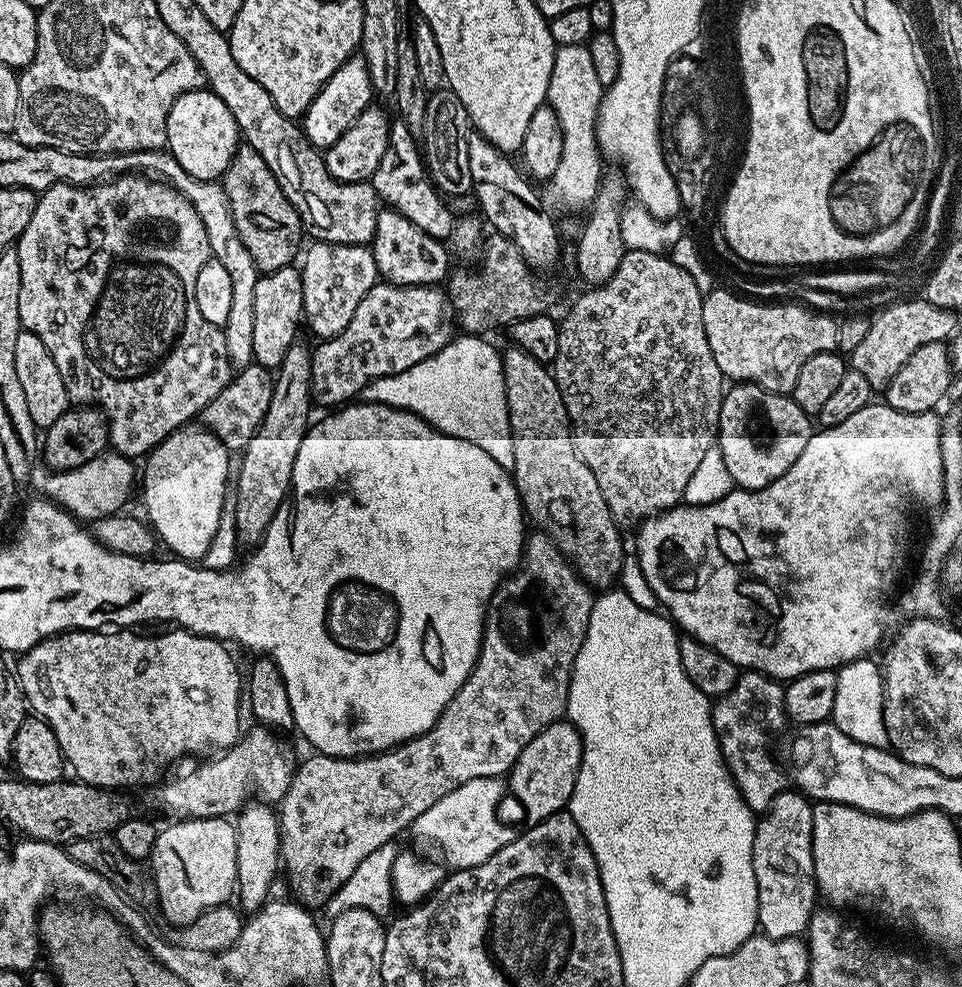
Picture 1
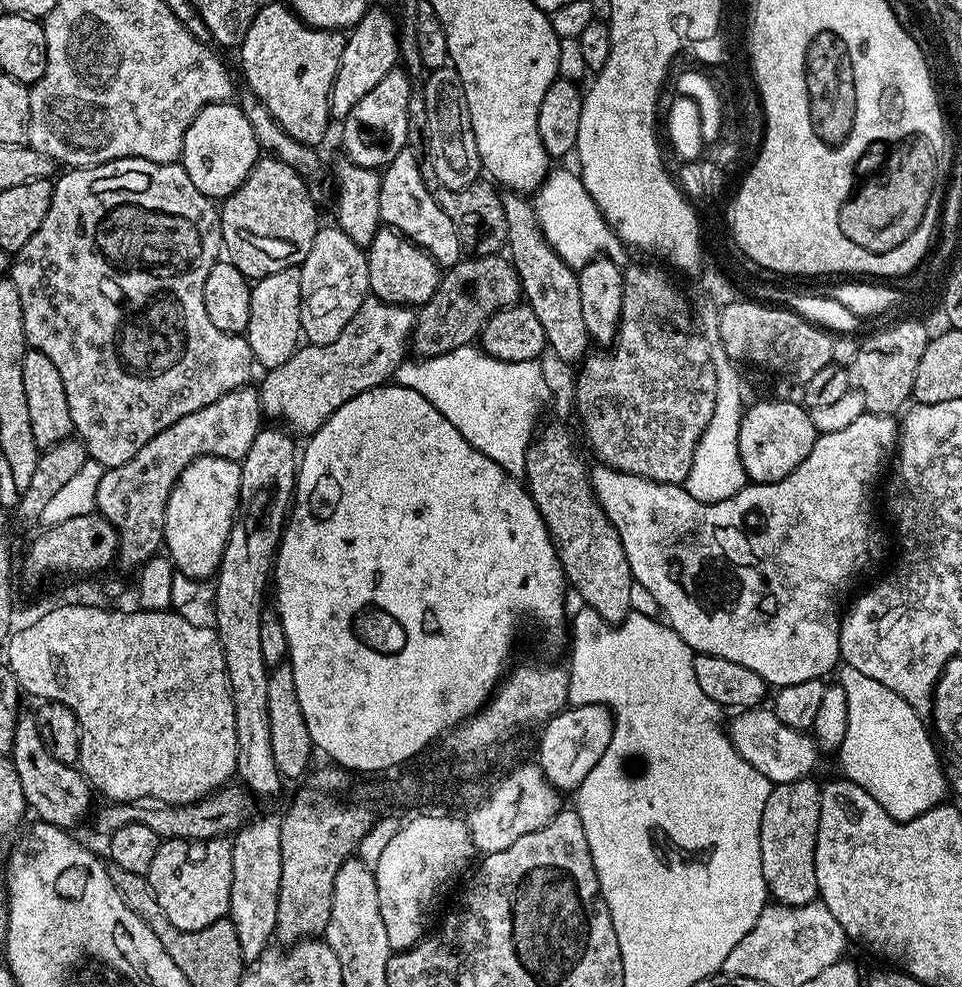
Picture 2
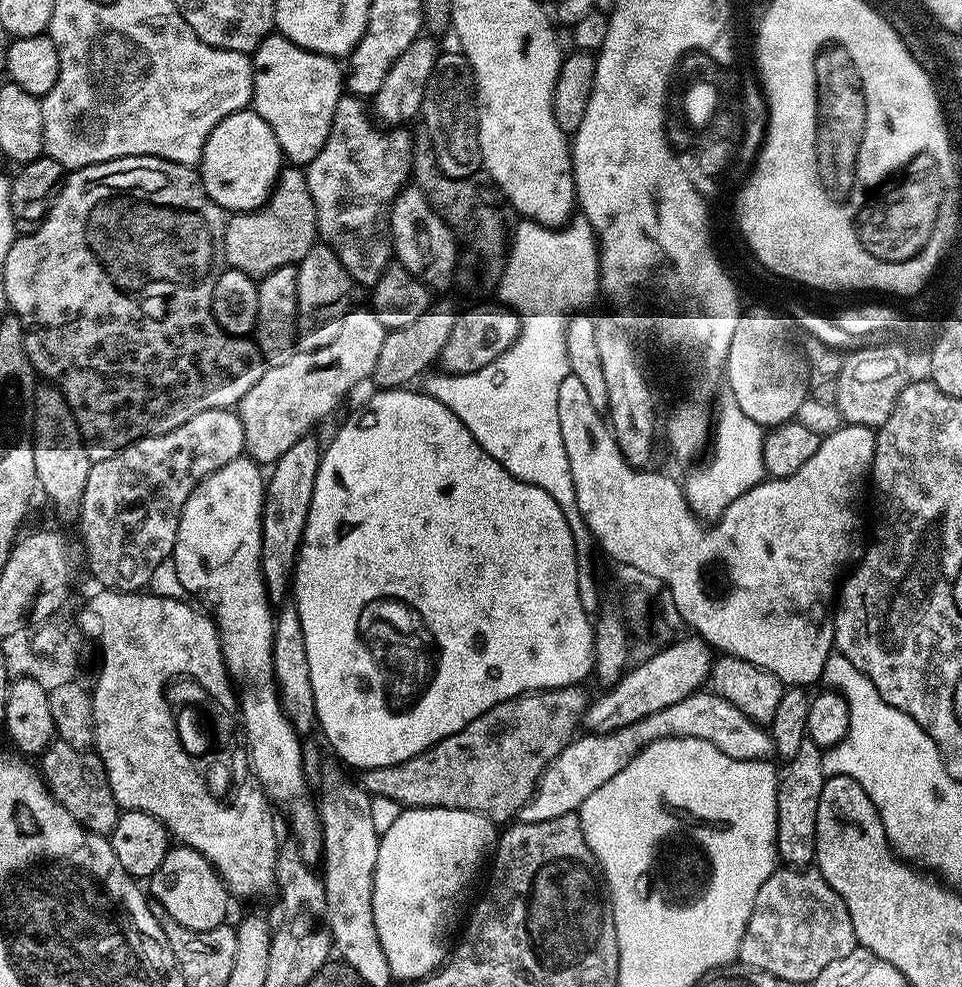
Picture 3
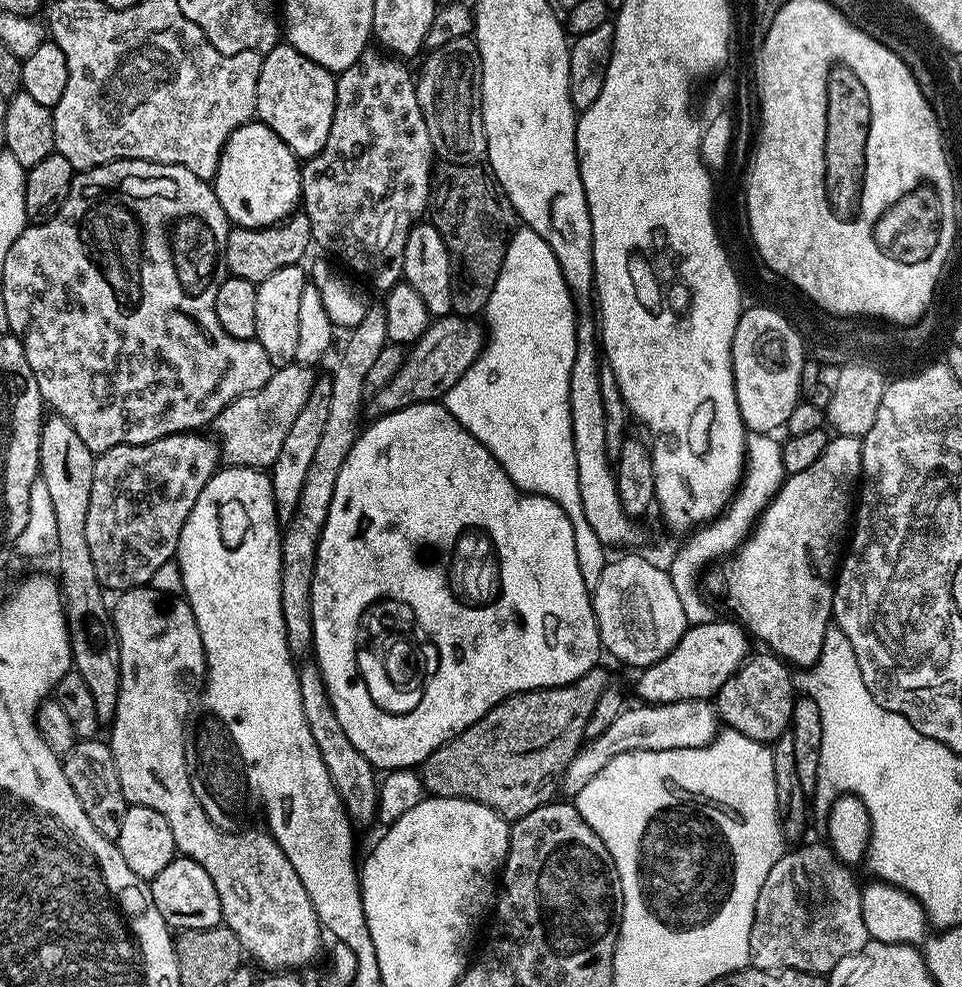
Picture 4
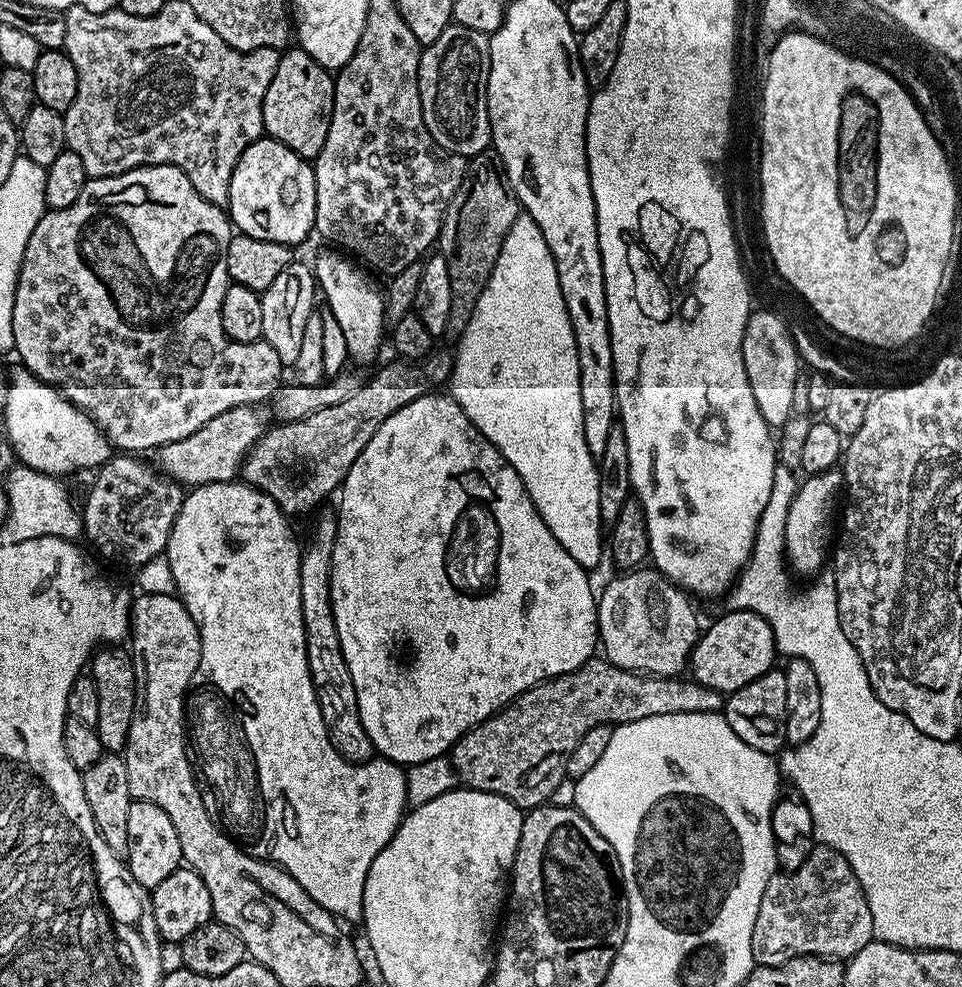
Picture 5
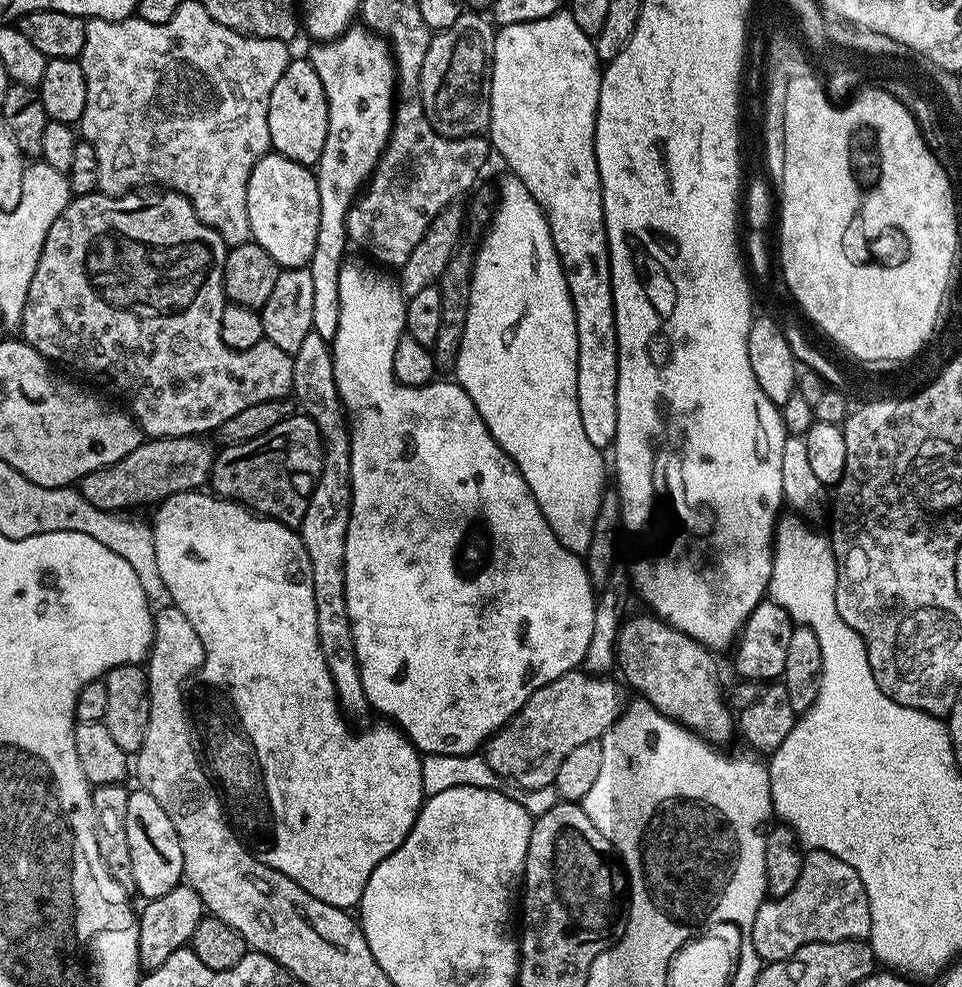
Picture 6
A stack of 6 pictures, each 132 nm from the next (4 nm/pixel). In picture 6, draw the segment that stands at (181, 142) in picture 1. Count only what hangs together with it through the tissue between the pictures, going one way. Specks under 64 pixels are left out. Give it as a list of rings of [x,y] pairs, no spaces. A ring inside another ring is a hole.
[[[275,150],[269,151],[268,155],[256,163],[250,174],[246,186],[246,202],[254,243],[262,246],[262,250],[266,250],[266,254],[270,254],[270,258],[274,258],[281,269],[307,268],[314,254],[314,242],[318,242],[318,186],[313,169],[281,156]]]

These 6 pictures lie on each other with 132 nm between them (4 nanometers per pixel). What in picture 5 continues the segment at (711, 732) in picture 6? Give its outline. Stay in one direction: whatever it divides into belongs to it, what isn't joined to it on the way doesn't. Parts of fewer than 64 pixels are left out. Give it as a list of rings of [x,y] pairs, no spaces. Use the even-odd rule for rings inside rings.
[[[648,566],[624,570],[616,575],[620,576],[614,577],[605,586],[604,593],[601,591],[598,596],[596,622],[602,652],[604,648],[603,655],[619,668],[631,668],[653,676],[680,676],[683,668],[685,671],[689,667],[692,648],[702,633],[702,625],[696,621],[696,612],[692,609],[693,601],[689,593],[683,588],[677,588],[661,572]]]

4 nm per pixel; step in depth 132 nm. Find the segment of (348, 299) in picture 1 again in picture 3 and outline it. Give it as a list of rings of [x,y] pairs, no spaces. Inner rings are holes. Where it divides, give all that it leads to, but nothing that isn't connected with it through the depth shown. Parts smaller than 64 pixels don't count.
[[[317,246],[312,249],[312,253],[298,265],[298,338],[296,339],[296,350],[301,356],[306,354],[316,354],[318,350],[326,350],[334,338],[338,338],[338,330],[342,330],[346,307],[344,308],[344,288],[346,289],[346,279],[340,268],[336,265],[336,259]]]

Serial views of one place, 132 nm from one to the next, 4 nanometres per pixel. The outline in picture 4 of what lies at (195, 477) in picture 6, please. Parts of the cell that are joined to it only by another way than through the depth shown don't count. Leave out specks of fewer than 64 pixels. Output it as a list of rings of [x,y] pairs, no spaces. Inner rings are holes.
[[[295,362],[275,369],[270,382],[266,382],[262,390],[240,396],[218,413],[214,421],[214,436],[225,465],[271,469],[282,450],[282,442],[286,442],[286,434],[290,434],[290,426],[294,426],[294,418],[298,418],[298,410],[306,406],[306,398],[310,398],[312,387],[316,385],[318,376],[312,372],[315,371],[309,365]]]

